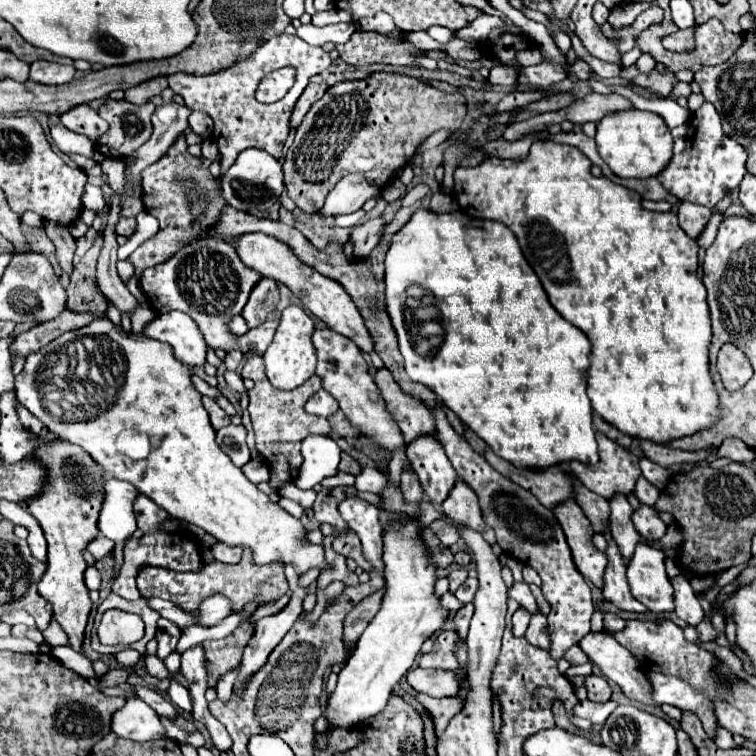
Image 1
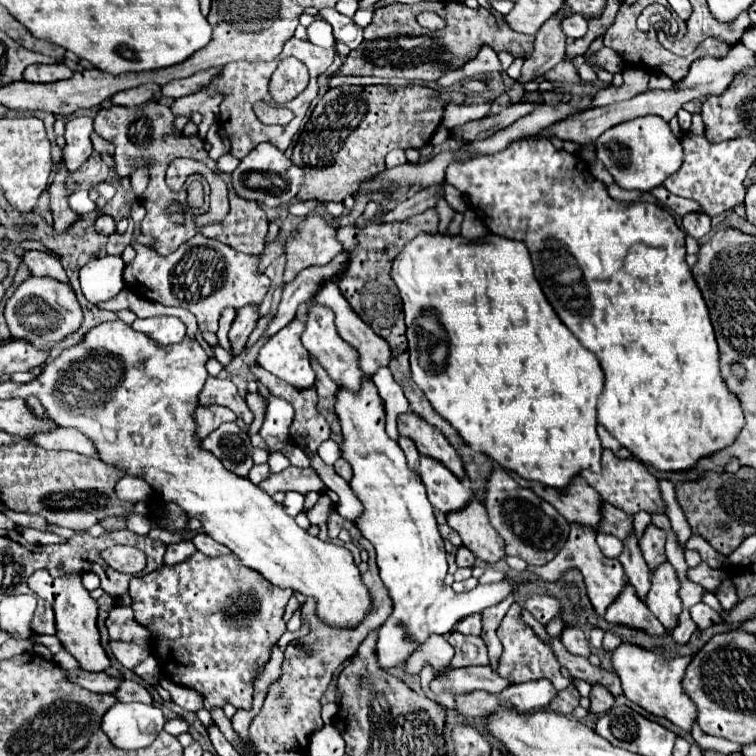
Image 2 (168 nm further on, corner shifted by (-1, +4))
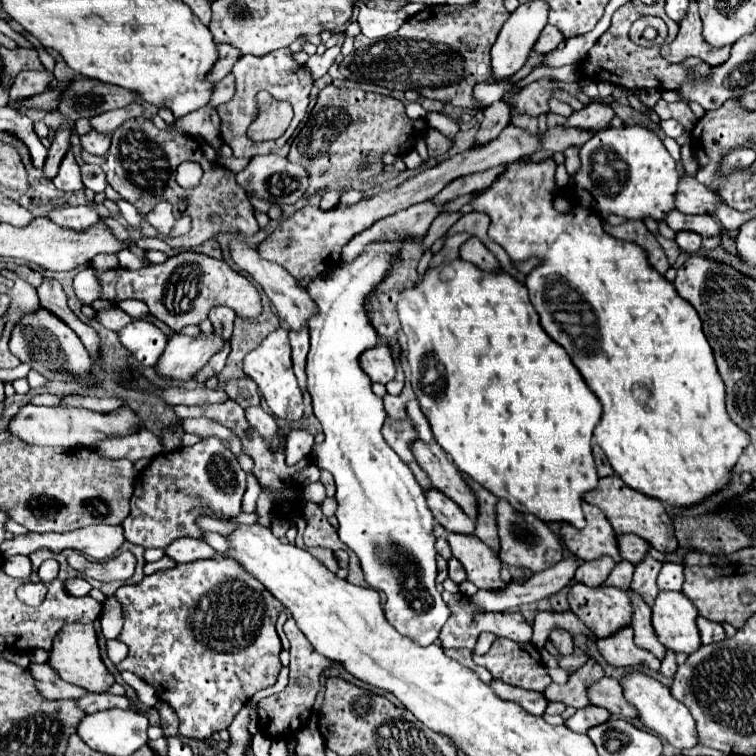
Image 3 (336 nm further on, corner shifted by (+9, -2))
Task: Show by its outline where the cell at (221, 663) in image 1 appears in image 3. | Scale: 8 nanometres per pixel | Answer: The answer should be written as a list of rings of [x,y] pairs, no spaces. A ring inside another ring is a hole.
[[[218,557],[218,559],[204,559],[204,561],[192,561],[192,563],[182,563],[182,565],[176,565],[174,569],[168,569],[168,571],[158,571],[154,575],[146,575],[144,577],[144,583],[136,583],[136,585],[124,585],[116,591],[116,601],[122,605],[122,613],[124,613],[124,627],[118,635],[118,641],[126,643],[128,645],[128,657],[118,663],[118,671],[132,671],[134,675],[138,675],[140,679],[144,679],[148,685],[154,687],[156,691],[156,697],[164,703],[168,703],[178,719],[180,719],[180,735],[182,737],[190,737],[190,739],[200,739],[200,741],[206,741],[206,739],[212,739],[212,735],[216,731],[222,731],[226,729],[232,719],[238,715],[238,711],[248,703],[248,699],[260,691],[260,689],[266,689],[270,685],[276,683],[278,679],[278,673],[282,669],[280,665],[280,651],[282,651],[282,645],[280,645],[280,639],[278,639],[278,633],[276,633],[276,619],[280,615],[280,611],[284,609],[280,601],[276,601],[270,591],[260,583],[256,581],[250,573],[246,573],[238,563],[234,563],[232,559],[226,559],[226,557]]]

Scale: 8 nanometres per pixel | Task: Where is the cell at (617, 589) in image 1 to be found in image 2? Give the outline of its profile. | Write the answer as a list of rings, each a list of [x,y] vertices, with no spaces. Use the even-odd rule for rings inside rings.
[[[626,583],[624,589],[618,593],[618,597],[610,603],[604,619],[610,623],[644,629],[656,637],[666,633],[666,629],[660,625],[660,621],[650,613],[650,609],[646,609],[644,601],[638,599],[638,595],[630,583]]]

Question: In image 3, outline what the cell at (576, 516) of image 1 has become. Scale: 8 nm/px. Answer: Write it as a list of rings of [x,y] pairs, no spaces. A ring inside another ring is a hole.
[[[582,583],[572,585],[568,603],[598,639],[610,637],[632,623],[632,601],[626,591],[616,587],[586,587]]]

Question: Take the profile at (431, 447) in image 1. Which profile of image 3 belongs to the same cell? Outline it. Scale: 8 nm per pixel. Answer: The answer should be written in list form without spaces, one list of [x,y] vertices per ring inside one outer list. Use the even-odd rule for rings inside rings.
[[[438,489],[426,491],[426,499],[428,499],[428,507],[434,515],[434,519],[452,533],[460,533],[460,535],[474,535],[476,523],[452,501],[448,499],[444,493],[440,493]]]

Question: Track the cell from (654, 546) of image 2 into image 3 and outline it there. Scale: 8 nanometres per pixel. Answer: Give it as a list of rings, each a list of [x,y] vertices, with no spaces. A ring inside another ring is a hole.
[[[646,557],[640,565],[636,565],[634,579],[632,579],[632,585],[630,585],[630,589],[636,591],[650,607],[654,605],[654,599],[656,599],[656,595],[658,595],[656,577],[658,577],[660,567],[662,567],[660,561]]]

